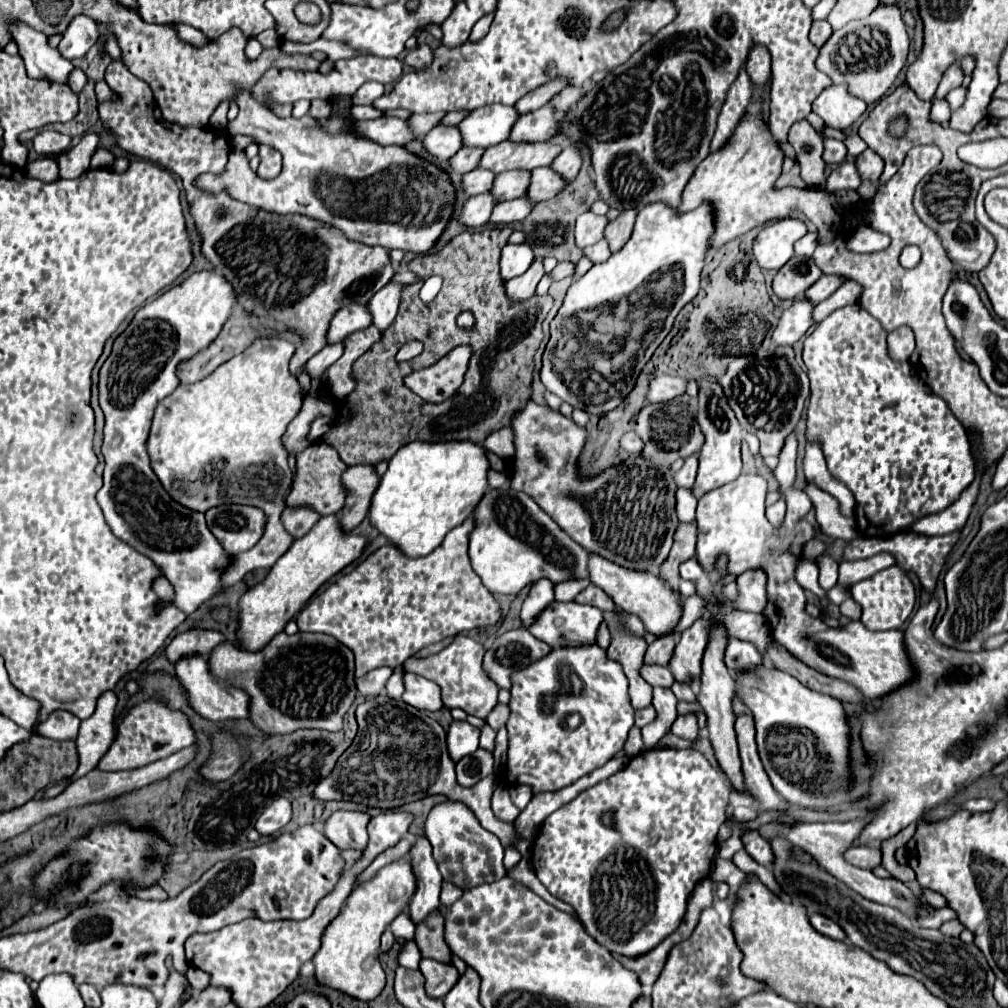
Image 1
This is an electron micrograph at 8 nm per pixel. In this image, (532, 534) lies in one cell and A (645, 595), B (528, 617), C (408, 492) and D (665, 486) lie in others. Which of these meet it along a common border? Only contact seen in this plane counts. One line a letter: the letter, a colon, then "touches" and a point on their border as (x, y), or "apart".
A: touches (587, 566)
B: touches (541, 580)
C: touches (479, 501)
D: touches (550, 517)

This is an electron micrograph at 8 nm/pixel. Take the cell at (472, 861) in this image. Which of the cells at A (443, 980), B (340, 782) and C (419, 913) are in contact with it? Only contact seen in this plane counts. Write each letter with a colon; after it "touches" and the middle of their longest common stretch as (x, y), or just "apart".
A: apart
B: touches (478, 820)
C: touches (434, 858)

